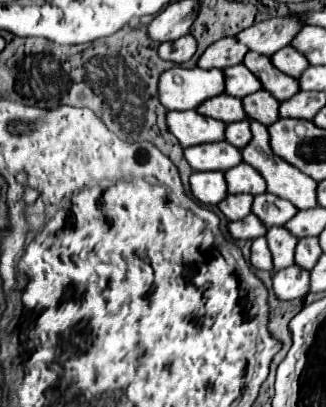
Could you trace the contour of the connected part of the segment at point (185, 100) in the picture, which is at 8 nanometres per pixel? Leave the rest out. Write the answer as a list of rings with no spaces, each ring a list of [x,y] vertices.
[[[175,66],[161,74],[159,98],[169,110],[191,110],[225,92],[225,74],[219,68],[201,70]]]

